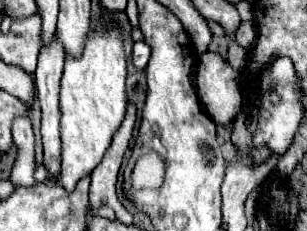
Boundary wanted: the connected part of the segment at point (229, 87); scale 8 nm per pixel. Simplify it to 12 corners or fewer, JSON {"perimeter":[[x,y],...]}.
{"perimeter":[[218,54],[198,58],[196,90],[220,126],[236,120],[240,72]]}

